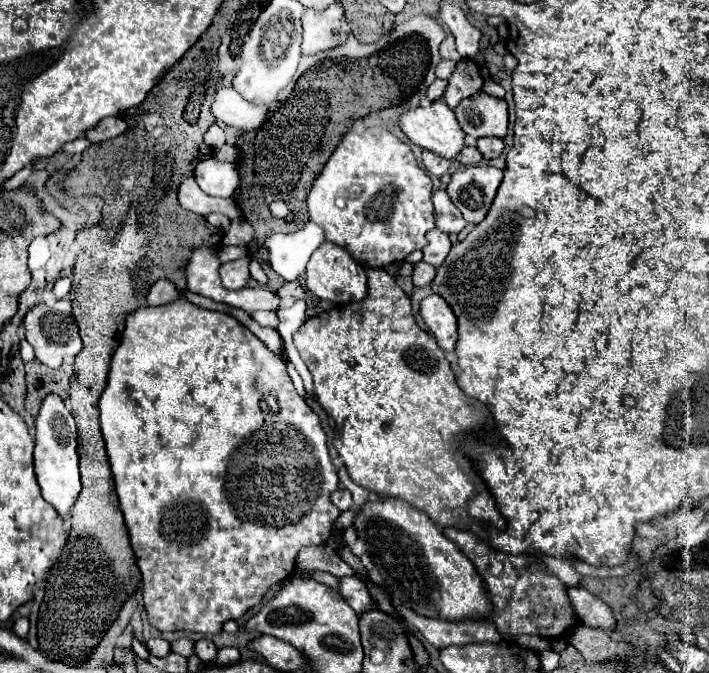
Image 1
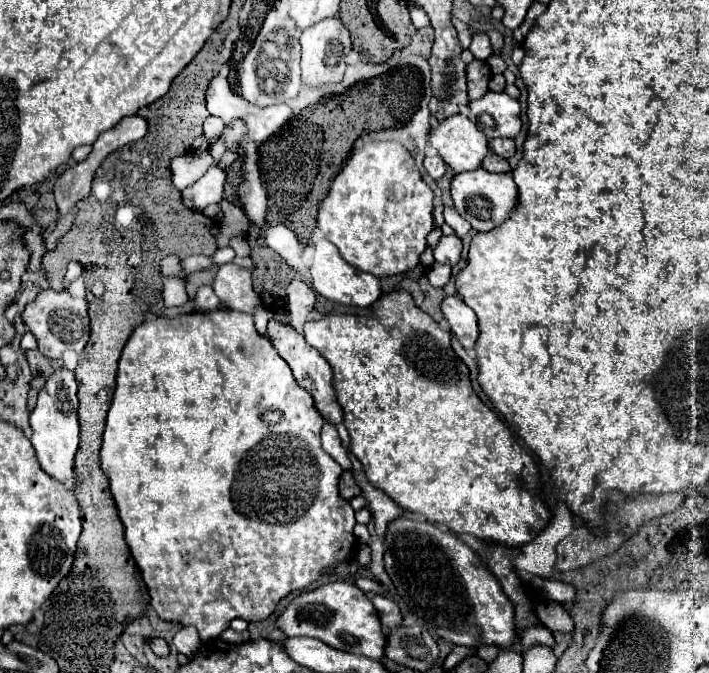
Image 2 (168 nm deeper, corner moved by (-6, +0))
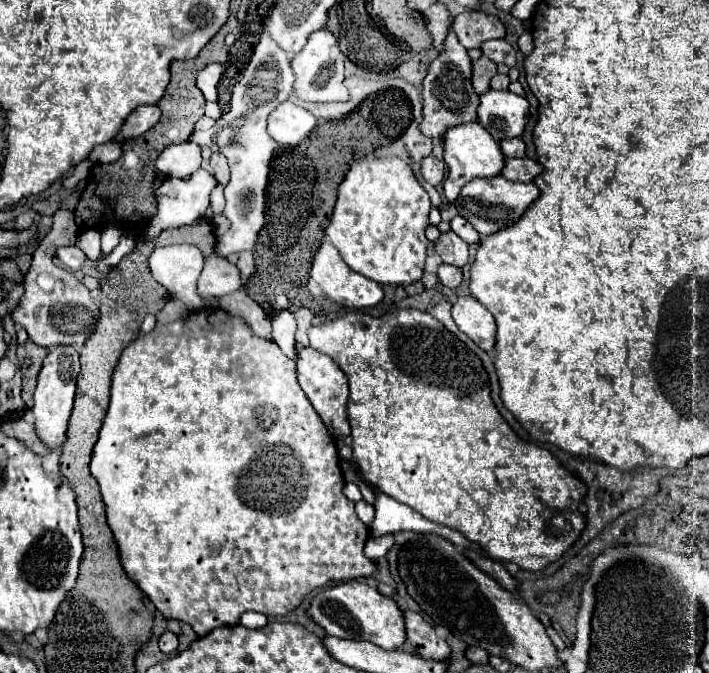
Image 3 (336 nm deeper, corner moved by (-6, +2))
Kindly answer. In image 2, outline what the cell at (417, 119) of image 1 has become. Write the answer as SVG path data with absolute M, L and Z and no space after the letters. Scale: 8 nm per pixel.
M460 113L440 121L438 127L430 131L430 143L450 165L454 175L480 169L484 157L490 153L484 133Z

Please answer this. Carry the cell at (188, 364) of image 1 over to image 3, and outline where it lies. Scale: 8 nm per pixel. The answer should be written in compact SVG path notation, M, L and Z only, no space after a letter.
M200 309L196 313L190 313L188 317L180 319L180 321L172 321L172 323L158 323L154 327L154 331L138 337L136 341L132 341L120 355L120 361L118 361L118 367L114 369L114 375L112 375L112 399L110 399L110 407L108 407L108 413L106 413L106 419L102 423L102 429L100 429L100 437L98 437L98 443L94 445L94 453L92 453L92 463L90 463L90 471L92 475L96 477L98 485L100 485L100 491L102 491L102 499L104 499L104 505L106 505L106 515L108 515L108 525L114 533L114 539L118 543L118 549L120 549L120 561L122 561L122 567L124 571L128 573L128 577L150 597L150 601L154 603L154 607L166 617L166 619L178 619L178 621L184 621L188 625L192 625L192 629L198 633L198 635L206 635L222 625L236 625L240 615L246 613L246 611L258 611L266 617L276 617L276 615L286 615L290 613L294 607L300 605L300 599L310 593L312 589L316 587L326 587L328 583L332 581L346 581L346 579L358 579L358 577L366 577L366 575L372 575L374 573L374 563L370 559L364 557L364 543L368 539L368 527L358 519L356 511L354 511L354 503L348 501L342 493L342 487L344 487L344 477L342 477L342 471L340 471L340 457L338 457L338 449L336 449L336 443L332 439L332 435L326 431L324 423L320 421L318 413L312 409L310 401L306 399L306 395L302 393L298 381L296 381L296 363L292 365L294 361L290 357L286 357L282 353L282 349L278 345L274 345L274 341L268 341L268 339L262 339L258 335L254 335L252 327L242 319L242 317L236 317L236 315L230 315L222 309Z

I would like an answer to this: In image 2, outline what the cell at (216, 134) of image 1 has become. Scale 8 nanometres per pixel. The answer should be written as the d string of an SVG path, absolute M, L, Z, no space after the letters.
M209 116L204 121L204 133L206 133L206 137L208 137L210 143L220 135L222 129L224 129L224 123L222 123L218 117Z

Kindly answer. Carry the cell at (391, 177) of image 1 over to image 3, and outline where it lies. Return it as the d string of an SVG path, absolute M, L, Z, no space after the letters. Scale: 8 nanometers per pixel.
M364 155L350 165L344 181L338 187L338 201L334 205L330 223L326 227L326 237L334 243L342 259L360 275L380 283L380 285L408 285L422 277L424 273L424 259L426 259L426 245L428 239L424 235L426 227L430 225L430 197L426 189L414 177L412 167L402 161L400 157L376 157Z

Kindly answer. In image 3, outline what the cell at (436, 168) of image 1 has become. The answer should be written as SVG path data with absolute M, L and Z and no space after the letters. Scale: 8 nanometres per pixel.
M428 155L428 157L422 159L422 175L424 175L424 179L426 179L430 185L442 183L444 173L446 173L446 163L444 163L444 161L436 159L434 155Z

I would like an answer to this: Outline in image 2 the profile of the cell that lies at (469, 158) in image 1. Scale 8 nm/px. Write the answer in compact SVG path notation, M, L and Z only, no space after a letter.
M490 153L490 155L484 159L484 169L488 169L490 173L508 173L508 171L512 171L510 163L508 163L506 159L494 155L494 153Z

